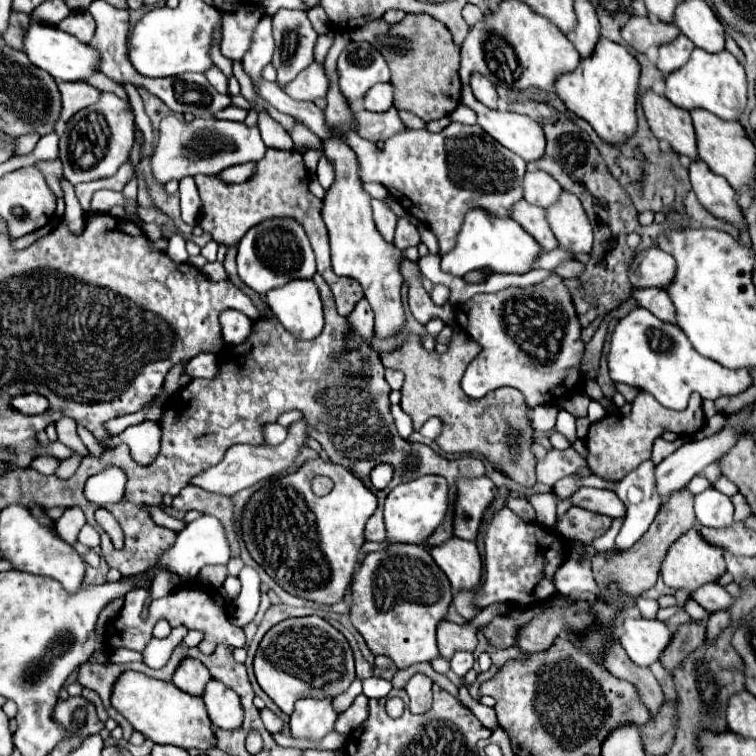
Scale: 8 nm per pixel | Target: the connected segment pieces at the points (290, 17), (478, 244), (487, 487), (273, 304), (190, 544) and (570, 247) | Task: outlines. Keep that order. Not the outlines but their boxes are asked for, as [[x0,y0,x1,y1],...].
[[272,9,318,85],[442,209,542,277],[454,477,498,541],[266,279,324,339],[156,515,230,577],[546,191,594,253]]

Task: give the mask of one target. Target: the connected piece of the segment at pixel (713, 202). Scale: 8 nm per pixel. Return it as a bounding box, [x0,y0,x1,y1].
[690,161,752,245]

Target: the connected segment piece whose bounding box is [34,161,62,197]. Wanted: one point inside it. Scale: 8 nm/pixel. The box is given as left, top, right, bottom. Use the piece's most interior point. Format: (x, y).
(52, 170)

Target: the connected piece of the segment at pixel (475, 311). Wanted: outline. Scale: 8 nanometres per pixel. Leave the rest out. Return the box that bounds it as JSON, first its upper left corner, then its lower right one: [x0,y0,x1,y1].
[456,277,584,409]

